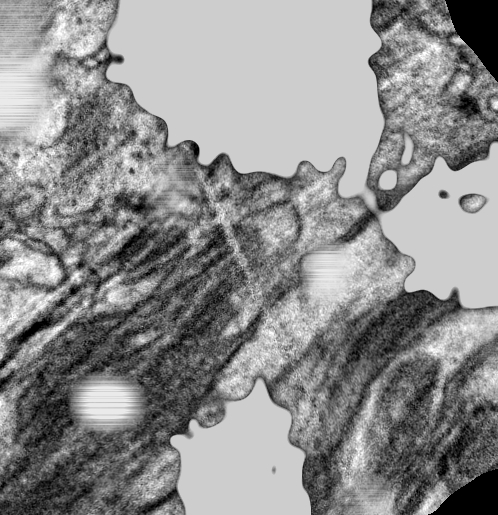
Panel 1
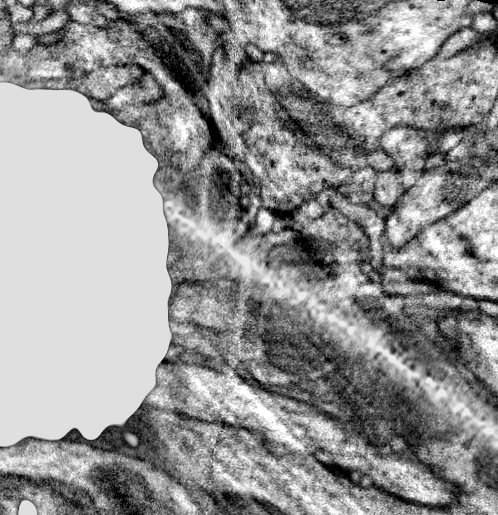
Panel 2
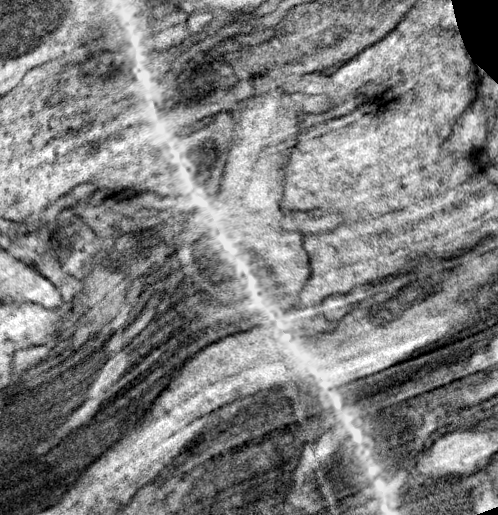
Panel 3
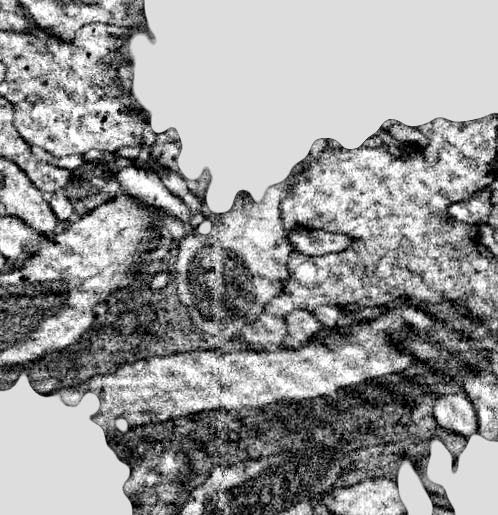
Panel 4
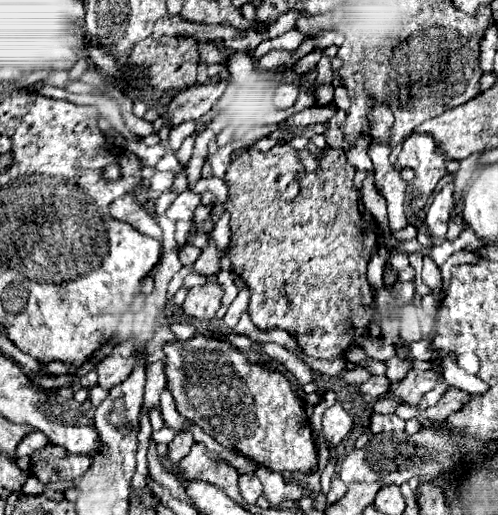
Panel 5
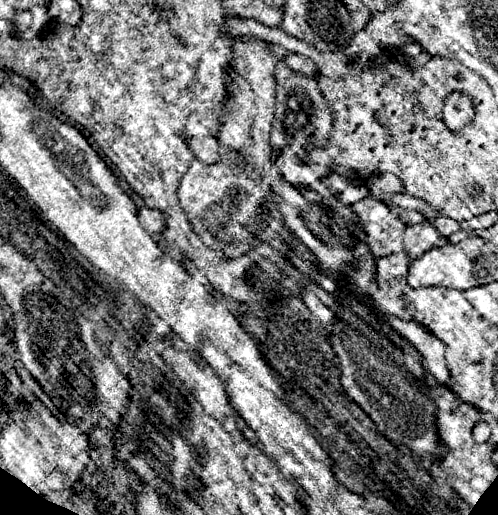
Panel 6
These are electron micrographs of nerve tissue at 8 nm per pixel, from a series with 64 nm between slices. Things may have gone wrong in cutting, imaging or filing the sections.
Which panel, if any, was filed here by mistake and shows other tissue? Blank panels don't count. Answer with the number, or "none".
5

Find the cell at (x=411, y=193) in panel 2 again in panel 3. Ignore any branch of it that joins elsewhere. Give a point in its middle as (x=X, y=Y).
(x=13, y=280)

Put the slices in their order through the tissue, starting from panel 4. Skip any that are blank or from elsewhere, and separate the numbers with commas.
4, 3, 6, 1, 2

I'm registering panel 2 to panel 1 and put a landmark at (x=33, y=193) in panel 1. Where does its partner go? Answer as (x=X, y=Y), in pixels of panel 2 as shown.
(x=396, y=138)

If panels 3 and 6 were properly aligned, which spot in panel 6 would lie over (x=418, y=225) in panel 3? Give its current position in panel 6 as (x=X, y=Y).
(x=88, y=103)

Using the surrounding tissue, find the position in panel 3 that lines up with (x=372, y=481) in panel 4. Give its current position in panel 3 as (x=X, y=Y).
(x=445, y=438)

